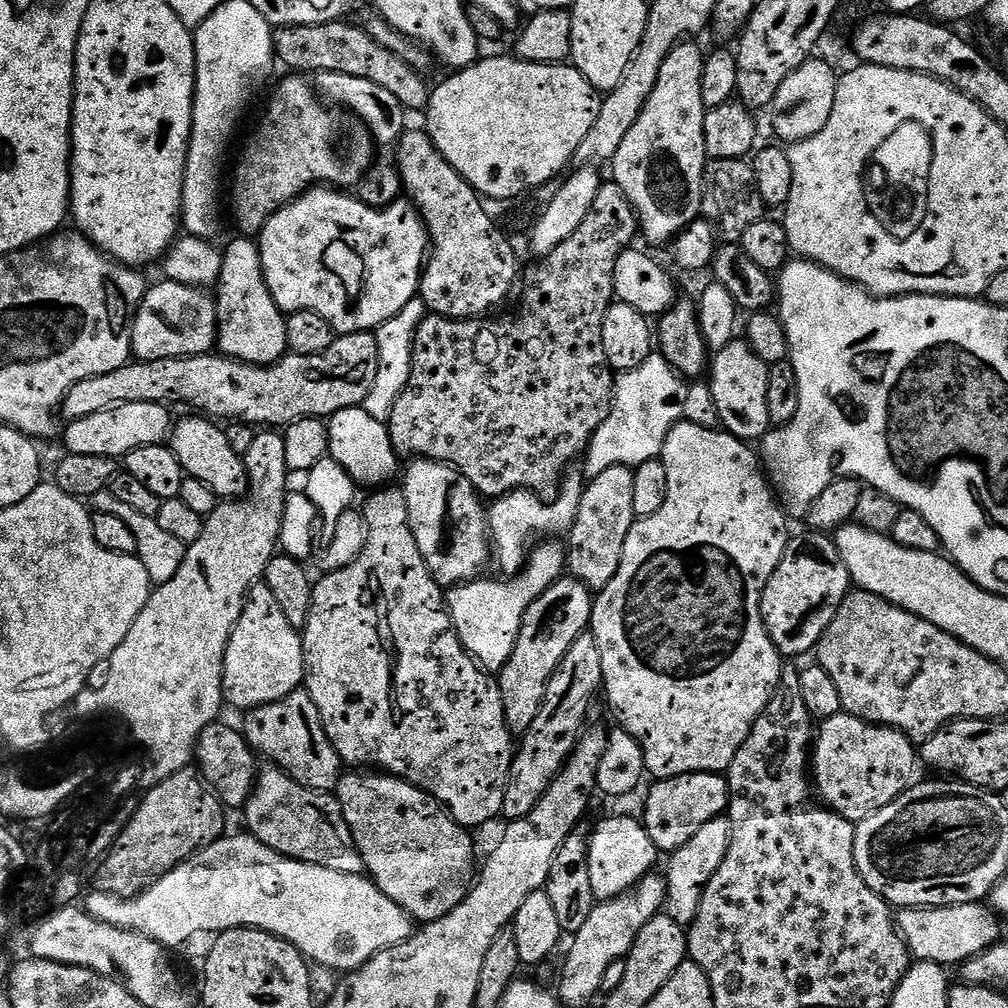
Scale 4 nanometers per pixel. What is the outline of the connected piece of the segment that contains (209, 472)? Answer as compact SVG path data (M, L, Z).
M188 415L192 416L185 420L177 419L170 433L170 447L178 462L182 462L185 473L205 484L221 501L231 502L243 497L248 491L248 472L244 469L243 456L230 450L227 431L203 415Z

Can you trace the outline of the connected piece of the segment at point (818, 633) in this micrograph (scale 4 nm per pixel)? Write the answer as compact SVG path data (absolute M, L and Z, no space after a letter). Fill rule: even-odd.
M824 534L807 535L789 539L760 599L764 629L784 658L809 655L815 649L850 591L848 571L835 543Z

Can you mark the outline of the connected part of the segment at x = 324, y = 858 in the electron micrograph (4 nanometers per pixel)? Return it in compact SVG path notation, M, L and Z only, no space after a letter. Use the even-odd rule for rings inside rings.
M264 766L259 769L252 797L242 809L247 831L270 850L314 866L324 866L342 874L361 875L362 861L354 838L344 821L339 799L326 792L304 788L281 768Z

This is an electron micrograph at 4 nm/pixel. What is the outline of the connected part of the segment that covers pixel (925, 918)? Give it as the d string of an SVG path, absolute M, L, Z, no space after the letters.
M987 903L978 904L955 904L945 908L906 908L895 917L896 927L900 930L900 937L904 939L904 944L909 953L917 961L925 960L935 964L945 966L963 965L964 961L972 960L975 956L980 956L987 948L993 948L998 943L998 931L996 932L997 917L993 909Z

